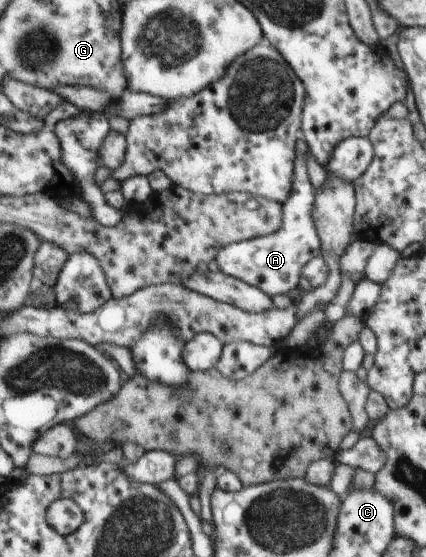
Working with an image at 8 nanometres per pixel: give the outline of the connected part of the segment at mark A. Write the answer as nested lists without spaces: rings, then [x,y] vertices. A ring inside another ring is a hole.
[[[300,136],[296,142],[296,159],[294,160],[291,194],[282,206],[281,228],[267,236],[255,237],[254,239],[227,245],[219,249],[213,259],[223,274],[260,288],[270,297],[285,295],[297,288],[299,277],[302,275],[302,268],[312,258],[319,257],[321,254],[320,238],[311,216],[315,188],[311,184],[307,170],[307,153],[309,153],[308,146]]]

